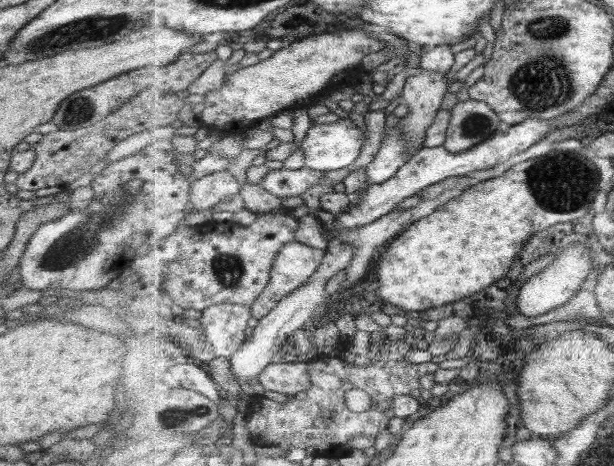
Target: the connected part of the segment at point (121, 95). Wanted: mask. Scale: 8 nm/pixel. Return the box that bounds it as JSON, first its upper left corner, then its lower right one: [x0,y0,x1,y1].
[52,50,220,130]

